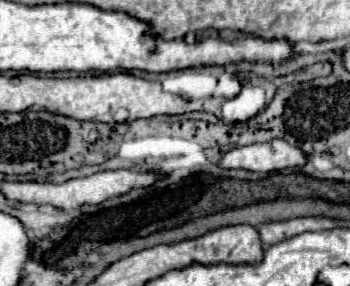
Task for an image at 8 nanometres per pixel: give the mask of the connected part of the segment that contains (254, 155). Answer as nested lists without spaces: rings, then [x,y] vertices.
[[[270,140],[264,144],[250,144],[242,148],[234,148],[226,152],[220,160],[220,166],[224,168],[246,168],[252,172],[274,172],[274,170],[284,170],[292,166],[304,166],[306,164],[306,154],[288,144],[286,140]]]

